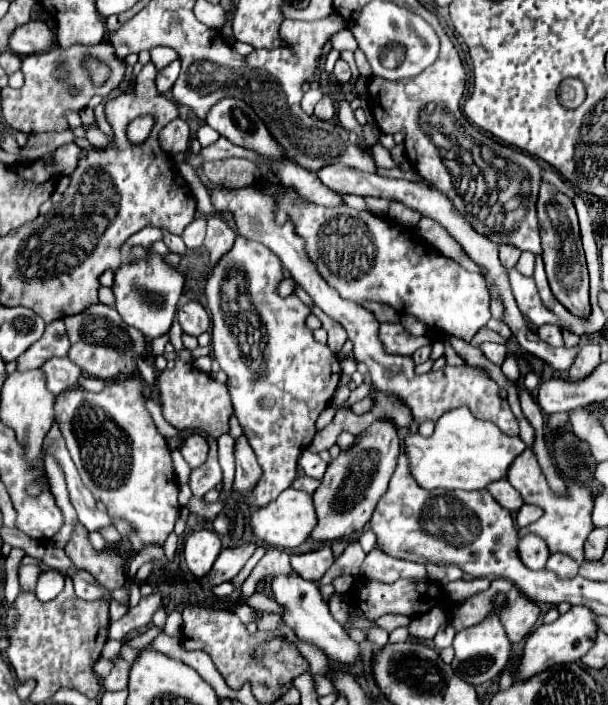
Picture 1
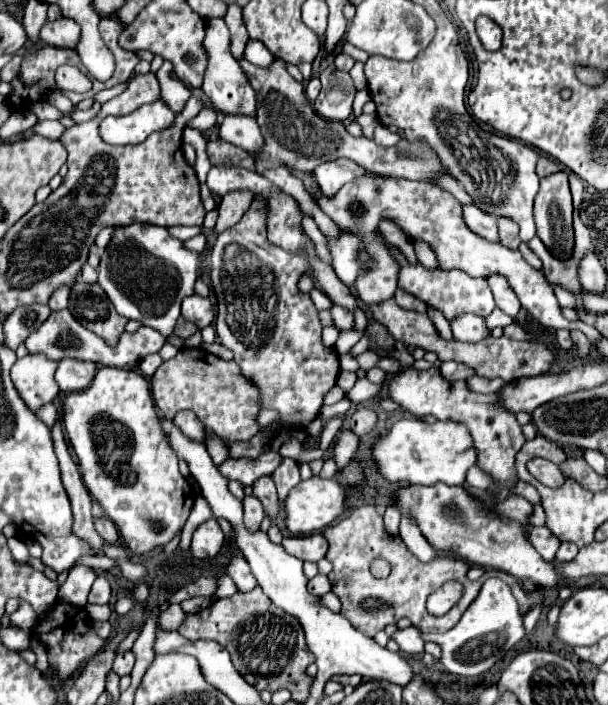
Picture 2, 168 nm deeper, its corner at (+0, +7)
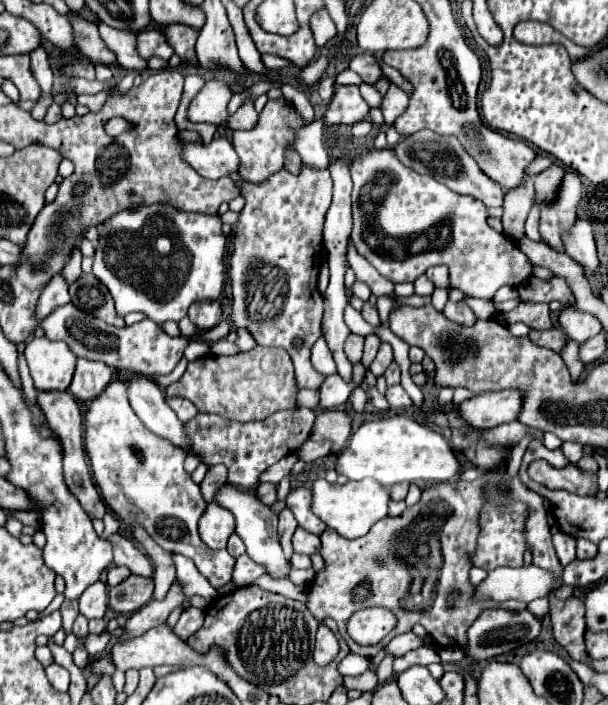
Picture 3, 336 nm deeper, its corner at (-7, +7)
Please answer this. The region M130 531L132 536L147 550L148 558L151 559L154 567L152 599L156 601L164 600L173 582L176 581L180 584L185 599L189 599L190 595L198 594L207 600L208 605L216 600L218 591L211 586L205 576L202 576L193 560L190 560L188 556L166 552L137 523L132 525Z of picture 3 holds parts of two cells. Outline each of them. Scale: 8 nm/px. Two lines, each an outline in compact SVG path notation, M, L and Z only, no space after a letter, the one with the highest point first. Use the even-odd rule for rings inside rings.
M135 523L130 530L132 536L140 542L141 546L147 550L148 558L154 567L154 592L152 599L162 601L167 596L173 582L176 581L176 567L174 567L173 553L166 552L164 548L158 546L141 525Z
M173 553L173 560L176 567L176 582L180 584L185 599L189 599L190 595L198 594L207 600L208 605L211 605L218 597L218 591L211 586L205 576L202 576L193 560L176 553Z

